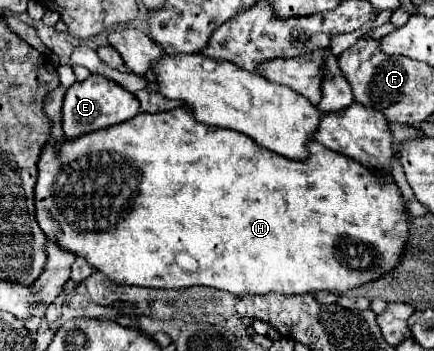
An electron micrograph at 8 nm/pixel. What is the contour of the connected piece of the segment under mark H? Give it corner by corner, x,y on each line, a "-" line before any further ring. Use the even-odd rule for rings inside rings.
176,107
172,111
148,115
138,113
134,119
82,135
74,141
62,143
60,149
54,145
46,145
42,157
38,161
38,183
36,183
36,219
46,237
58,237
58,243
72,253
86,257
90,265
98,271
104,271
110,281
118,285
140,285
140,287
160,287
160,289
182,289
192,285
206,285
214,289
222,289
234,295
266,295
266,293
282,293
282,295
304,295
304,293
318,293
318,291
332,291
342,293
356,287
362,287
370,281
376,281
388,273
392,273
398,263
402,261
402,251
410,237
410,215
394,177
376,173
362,163
326,149
316,141
308,141
308,157
304,161
286,159
274,151
260,147
252,137
222,129
222,127
208,127
196,123
190,109
-
176,253
190,253
200,269
196,273
186,271
176,265

